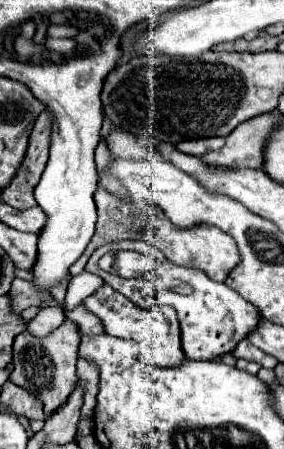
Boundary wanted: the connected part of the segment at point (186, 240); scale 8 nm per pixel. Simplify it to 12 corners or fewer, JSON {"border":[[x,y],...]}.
{"border":[[100,187],[96,233],[70,267],[110,241],[142,239],[180,267],[224,281],[234,239],[214,225],[176,227],[156,205]]}

